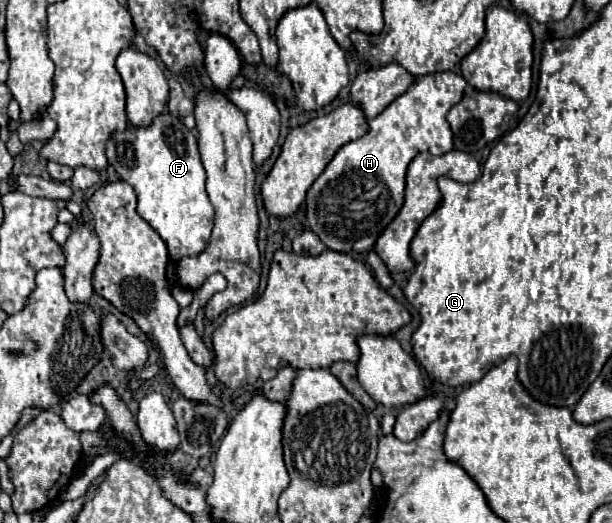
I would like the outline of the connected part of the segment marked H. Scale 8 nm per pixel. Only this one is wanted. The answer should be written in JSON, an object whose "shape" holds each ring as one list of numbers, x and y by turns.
{"shape":[[442,72,418,78,402,96,398,96,382,114,368,122,370,130,348,144,344,144,326,170,316,178,306,196,306,226,314,230,326,248,336,252,356,252,364,254,372,250,380,232,390,224,404,204,404,176,410,160,418,152,430,152,434,156,452,150,452,130,446,120,450,108,458,104,464,96,466,80,454,72]]}

